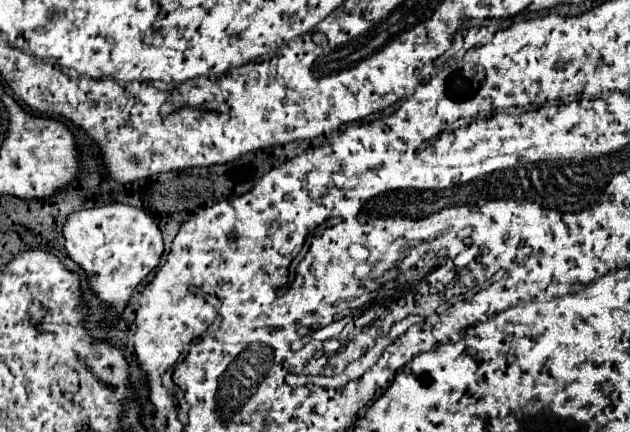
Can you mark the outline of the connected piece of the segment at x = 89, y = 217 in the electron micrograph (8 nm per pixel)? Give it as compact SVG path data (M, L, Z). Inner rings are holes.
M120 203L70 214L64 226L64 238L68 256L90 276L90 290L108 306L106 326L120 320L132 292L160 264L164 252L162 232L154 218L142 209Z

